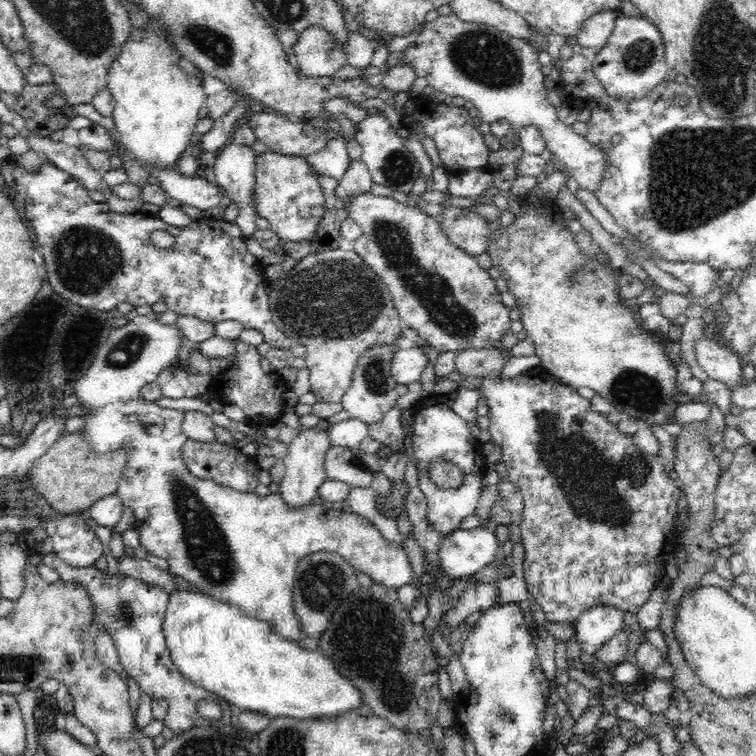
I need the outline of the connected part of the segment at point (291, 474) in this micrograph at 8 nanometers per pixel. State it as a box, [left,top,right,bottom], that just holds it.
[279,427,332,505]

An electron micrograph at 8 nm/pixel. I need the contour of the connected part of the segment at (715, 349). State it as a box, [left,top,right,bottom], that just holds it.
[695,333,747,391]

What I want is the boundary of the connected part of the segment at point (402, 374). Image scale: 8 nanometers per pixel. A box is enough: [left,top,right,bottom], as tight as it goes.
[391,348,428,384]

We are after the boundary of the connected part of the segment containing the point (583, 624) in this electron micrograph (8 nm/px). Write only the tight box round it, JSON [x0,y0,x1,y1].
[575,605,626,656]

